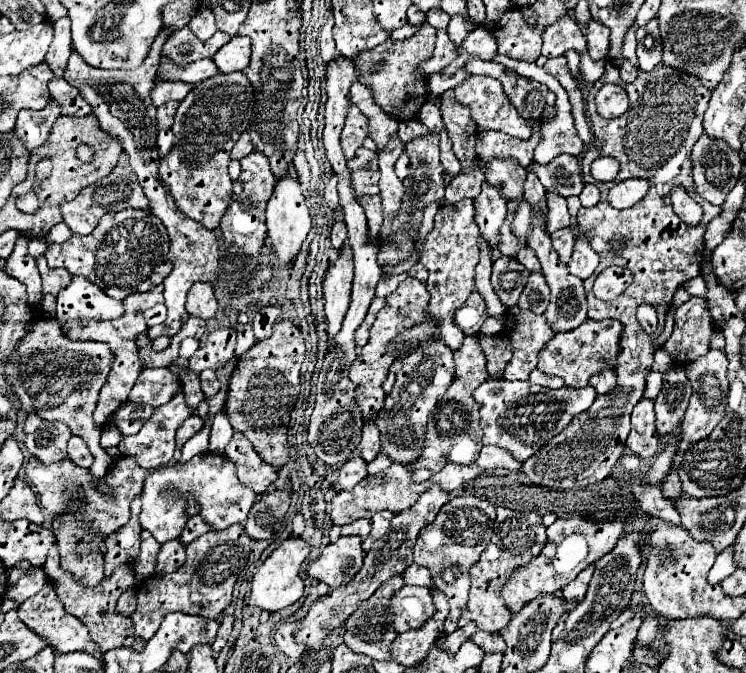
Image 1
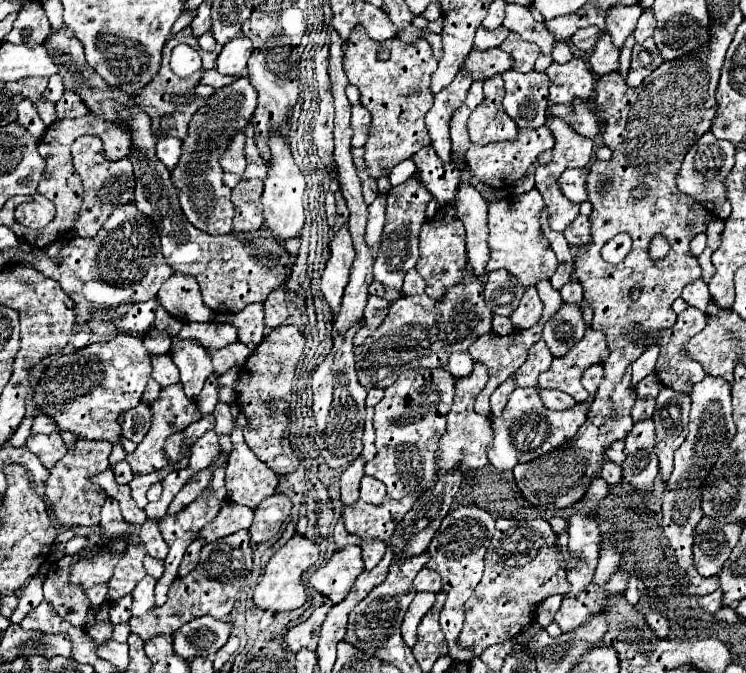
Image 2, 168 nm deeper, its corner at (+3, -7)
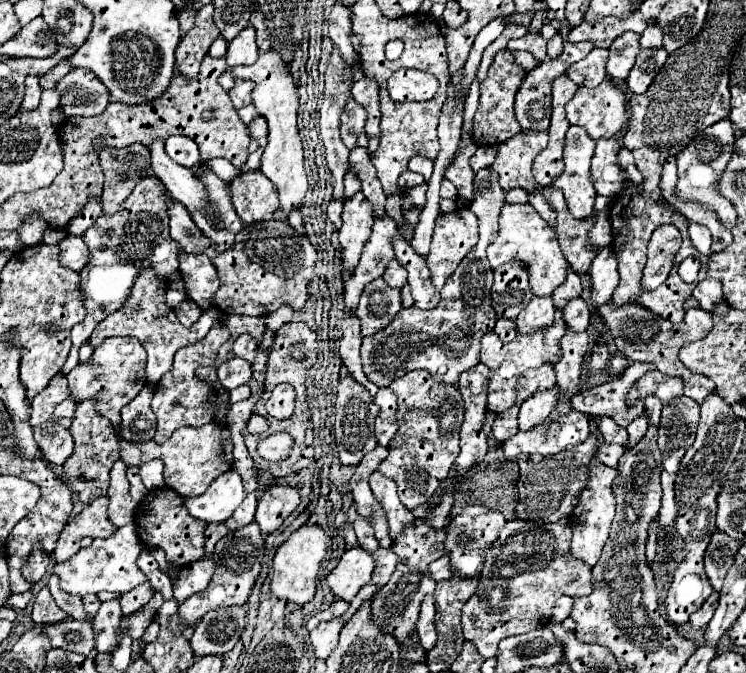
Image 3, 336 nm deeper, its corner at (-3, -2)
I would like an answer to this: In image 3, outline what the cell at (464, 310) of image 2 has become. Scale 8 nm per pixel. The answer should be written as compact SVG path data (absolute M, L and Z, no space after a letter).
M490 169L476 171L474 179L474 201L470 203L472 213L478 217L480 239L472 251L462 259L456 271L446 279L440 291L438 307L422 311L408 307L398 311L392 323L372 337L362 339L362 365L368 381L378 387L388 387L394 379L414 369L426 369L440 383L458 383L458 375L478 363L480 339L496 325L496 311L490 303L492 269L486 259L486 247L494 241L498 231L498 215L504 203L504 191L498 185L498 177Z

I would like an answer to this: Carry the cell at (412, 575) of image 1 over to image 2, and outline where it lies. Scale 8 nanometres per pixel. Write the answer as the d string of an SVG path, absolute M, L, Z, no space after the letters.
M422 568L414 580L414 588L416 590L424 590L424 592L440 592L442 588L442 580L440 580L440 574L436 574L434 570L428 570L428 568Z

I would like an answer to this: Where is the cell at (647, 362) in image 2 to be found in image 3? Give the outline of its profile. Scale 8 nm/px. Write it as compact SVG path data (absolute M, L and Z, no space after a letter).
M632 363L626 373L610 383L602 383L598 387L590 387L582 393L576 393L570 399L570 405L586 415L606 415L612 417L618 425L628 427L634 417L644 411L644 399L636 399L634 405L628 405L626 395L630 387L646 373L654 371L652 363Z

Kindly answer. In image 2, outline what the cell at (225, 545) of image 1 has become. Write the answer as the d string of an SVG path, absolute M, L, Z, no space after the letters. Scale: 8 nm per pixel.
M240 530L232 536L224 536L202 548L198 566L184 578L176 578L168 592L168 602L160 608L150 608L144 616L132 618L128 624L142 640L150 640L156 634L174 634L182 624L196 620L204 614L224 620L234 608L236 596L252 570L252 546L248 530Z

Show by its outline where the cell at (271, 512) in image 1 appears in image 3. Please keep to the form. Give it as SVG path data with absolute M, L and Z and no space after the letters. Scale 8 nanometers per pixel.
M274 485L262 493L256 509L256 523L260 525L262 535L274 533L284 519L298 507L300 495L296 487Z

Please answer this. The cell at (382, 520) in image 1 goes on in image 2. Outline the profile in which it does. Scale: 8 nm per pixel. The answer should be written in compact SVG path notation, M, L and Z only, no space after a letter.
M374 540L372 544L362 544L362 560L366 570L372 570L384 556L386 544L382 540Z

